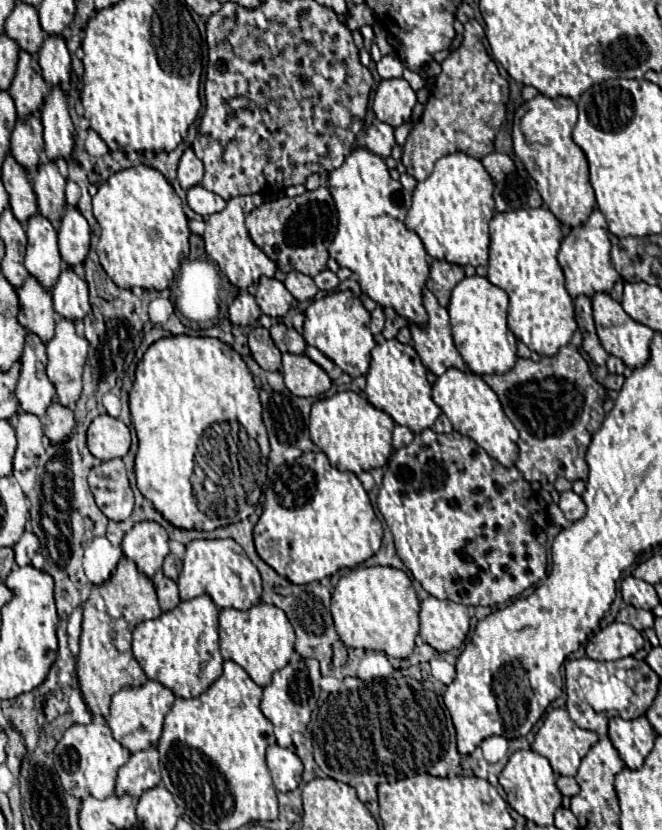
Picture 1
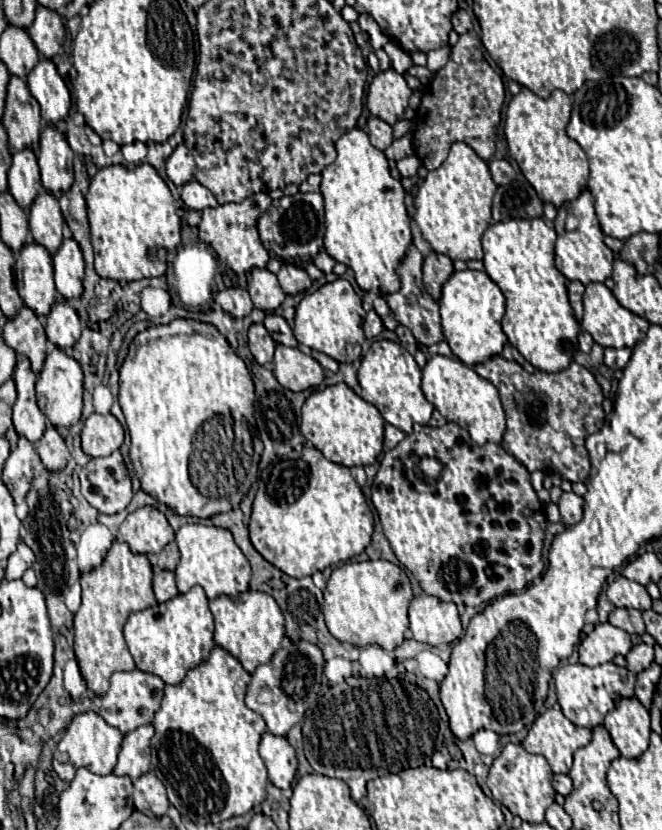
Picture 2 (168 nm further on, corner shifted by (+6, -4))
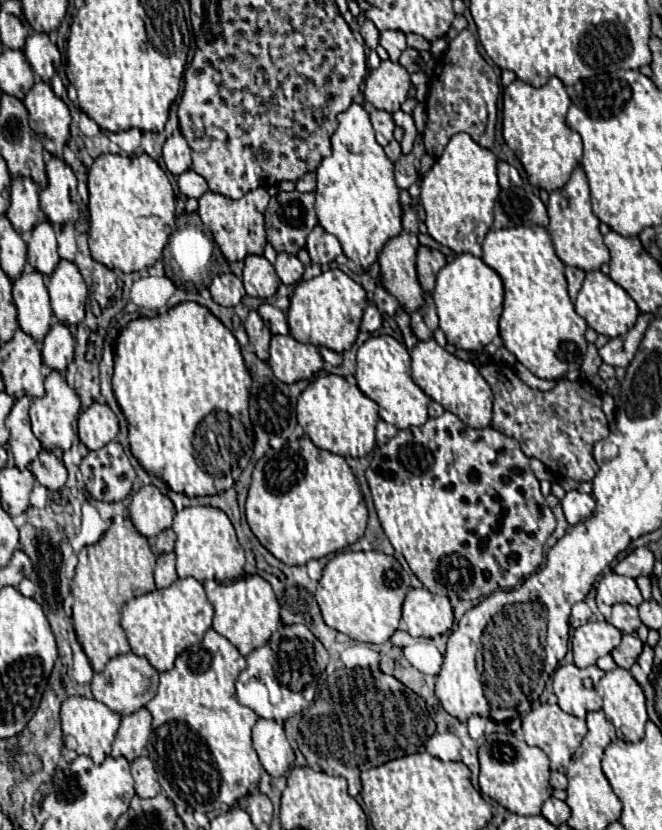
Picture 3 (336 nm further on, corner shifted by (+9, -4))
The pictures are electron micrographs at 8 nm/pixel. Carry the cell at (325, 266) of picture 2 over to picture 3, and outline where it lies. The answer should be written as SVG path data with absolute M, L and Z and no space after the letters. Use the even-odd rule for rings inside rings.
M319 224L307 236L307 246L305 248L307 248L309 256L311 256L311 262L317 262L321 266L333 262L343 252L339 240L333 234L325 232Z

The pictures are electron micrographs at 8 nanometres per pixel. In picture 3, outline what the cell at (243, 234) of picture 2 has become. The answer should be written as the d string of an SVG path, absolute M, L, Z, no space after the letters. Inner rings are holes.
M263 186L249 190L239 200L231 200L231 198L211 192L211 190L199 198L201 220L211 230L217 246L221 248L221 252L225 254L225 258L229 262L245 260L247 254L263 254L263 248L267 244L267 236L265 236L265 228L263 228L263 212L265 212L267 204L269 204L269 192Z

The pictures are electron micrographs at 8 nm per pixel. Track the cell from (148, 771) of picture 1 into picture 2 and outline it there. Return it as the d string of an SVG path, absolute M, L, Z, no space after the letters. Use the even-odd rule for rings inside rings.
M140 726L138 730L124 736L122 750L118 754L118 764L114 768L116 776L128 776L132 780L148 774L150 768L150 740L154 736L152 726Z

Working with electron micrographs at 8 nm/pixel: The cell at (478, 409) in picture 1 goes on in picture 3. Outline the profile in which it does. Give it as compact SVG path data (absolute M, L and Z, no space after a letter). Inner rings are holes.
M433 338L419 340L411 350L411 372L415 384L435 402L439 402L445 410L459 416L467 426L471 428L487 428L491 424L491 406L493 406L493 394L487 386L485 378L479 374L477 366L471 362L465 362L453 354L449 354L445 348L441 348Z

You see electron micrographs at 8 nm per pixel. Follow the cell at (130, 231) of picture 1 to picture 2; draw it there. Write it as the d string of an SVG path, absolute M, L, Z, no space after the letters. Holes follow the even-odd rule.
M118 164L98 170L98 174L90 182L86 204L94 248L94 264L100 278L110 278L116 282L134 282L142 278L158 278L166 272L166 262L158 258L158 250L180 246L180 216L176 212L174 198L166 182L150 164L138 164L132 168Z

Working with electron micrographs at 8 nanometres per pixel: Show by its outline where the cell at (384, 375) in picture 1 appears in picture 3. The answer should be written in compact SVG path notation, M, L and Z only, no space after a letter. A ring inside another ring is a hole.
M371 336L363 346L359 346L355 378L361 392L379 404L379 416L385 422L397 428L421 426L423 422L427 422L427 406L431 398L413 382L409 350L393 336Z

